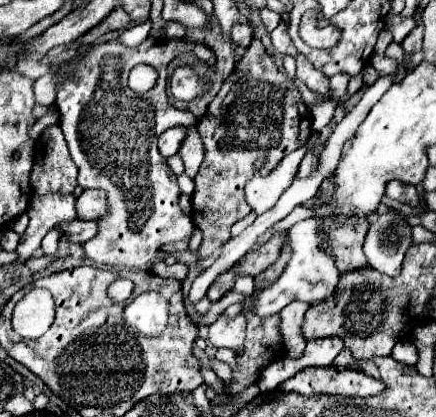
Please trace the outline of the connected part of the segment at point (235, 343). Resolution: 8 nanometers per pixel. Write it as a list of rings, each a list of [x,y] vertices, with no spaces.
[[[225,312],[217,316],[217,320],[209,326],[209,342],[219,348],[231,348],[241,352],[245,340],[245,316],[237,314],[235,318],[227,318]]]

